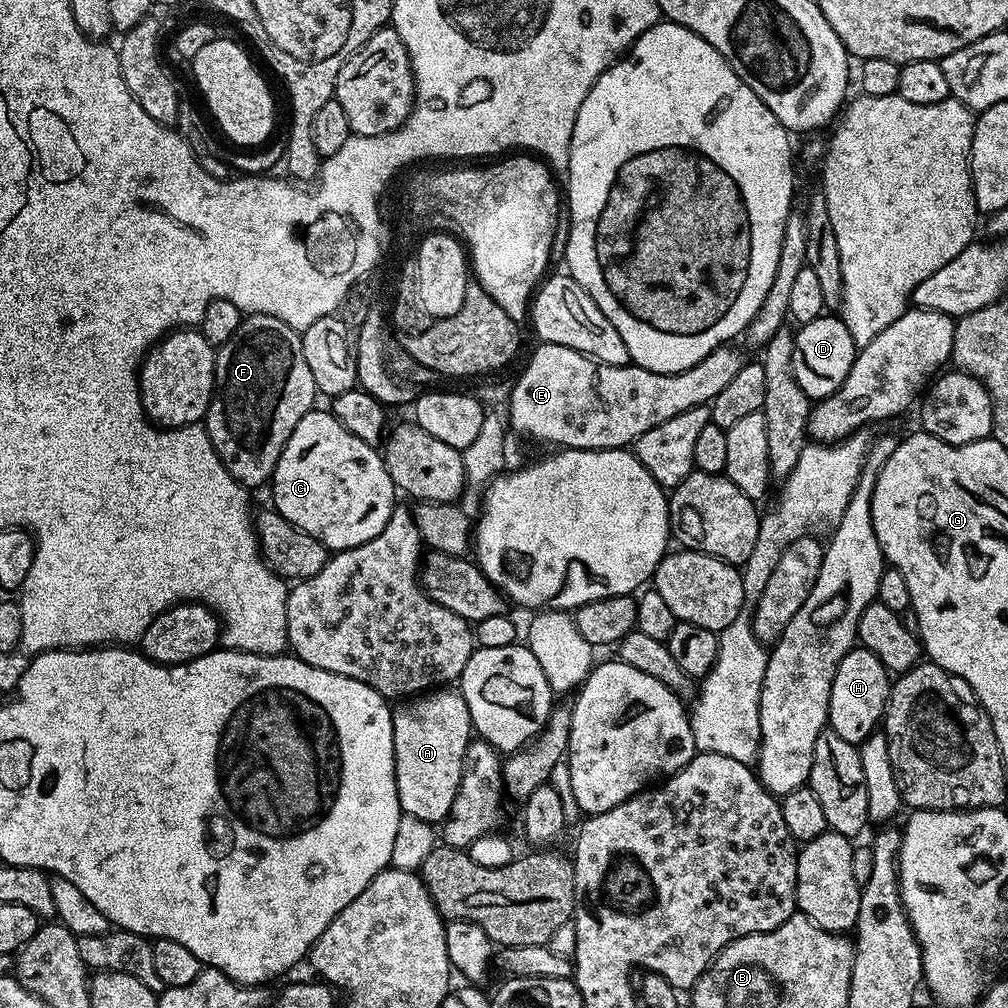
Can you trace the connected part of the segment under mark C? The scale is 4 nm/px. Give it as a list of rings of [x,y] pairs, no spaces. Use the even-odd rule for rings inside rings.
[[[328,410],[310,411],[298,426],[294,426],[294,434],[290,434],[272,472],[271,488],[271,507],[276,513],[298,530],[321,540],[333,553],[345,552],[347,548],[370,542],[370,538],[378,538],[386,522],[390,522],[392,509],[398,504],[398,489],[386,470],[383,455],[373,445],[350,434],[350,430],[346,430],[339,418]]]

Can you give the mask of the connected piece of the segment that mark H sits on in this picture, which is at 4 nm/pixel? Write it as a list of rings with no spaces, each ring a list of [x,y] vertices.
[[[853,646],[838,662],[838,670],[834,674],[834,686],[830,686],[830,706],[828,707],[827,727],[838,734],[846,742],[859,746],[870,735],[877,731],[878,725],[883,721],[884,708],[888,704],[888,689],[890,687],[890,673],[877,656],[863,646]]]

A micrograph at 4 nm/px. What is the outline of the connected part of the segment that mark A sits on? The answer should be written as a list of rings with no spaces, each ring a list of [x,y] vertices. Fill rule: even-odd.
[[[436,688],[397,704],[392,711],[392,729],[400,809],[431,824],[443,823],[457,796],[465,752],[472,740],[469,707],[454,688]]]

